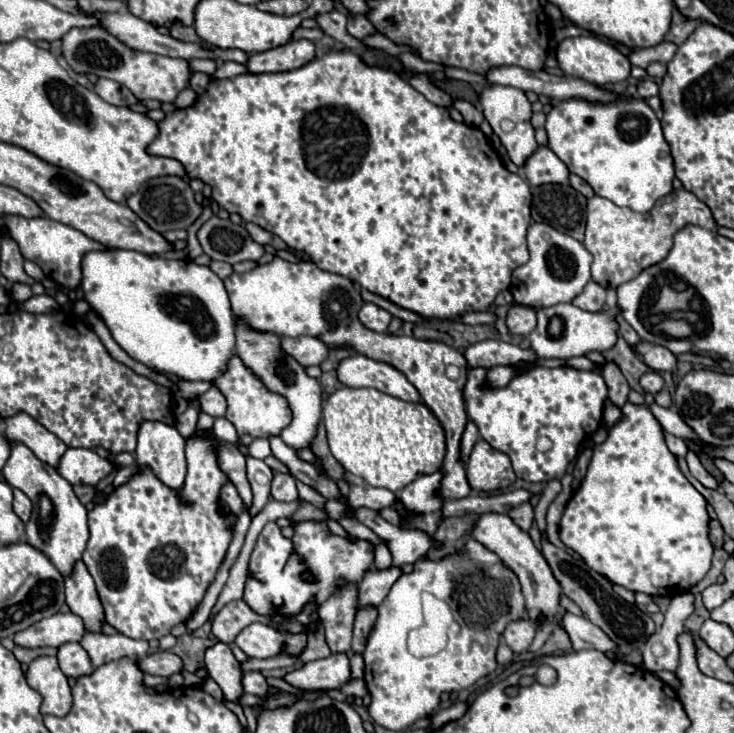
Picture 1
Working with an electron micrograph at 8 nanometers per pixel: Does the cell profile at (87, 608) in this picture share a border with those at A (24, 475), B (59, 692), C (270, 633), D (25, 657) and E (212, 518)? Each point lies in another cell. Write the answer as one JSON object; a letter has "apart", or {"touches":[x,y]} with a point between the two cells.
{"A":{"touches":[72,566]},"B":"apart","C":"apart","D":"apart","E":{"touches":[95,588]}}

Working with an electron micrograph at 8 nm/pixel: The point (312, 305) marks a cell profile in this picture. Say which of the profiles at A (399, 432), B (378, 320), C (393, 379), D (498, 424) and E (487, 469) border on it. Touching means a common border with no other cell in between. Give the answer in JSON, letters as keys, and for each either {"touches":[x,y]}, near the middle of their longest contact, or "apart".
{"A":{"touches":[442,429]},"B":{"touches":[365,325]},"C":{"touches":[396,369]},"D":{"touches":[463,397]},"E":{"touches":[466,477]}}

